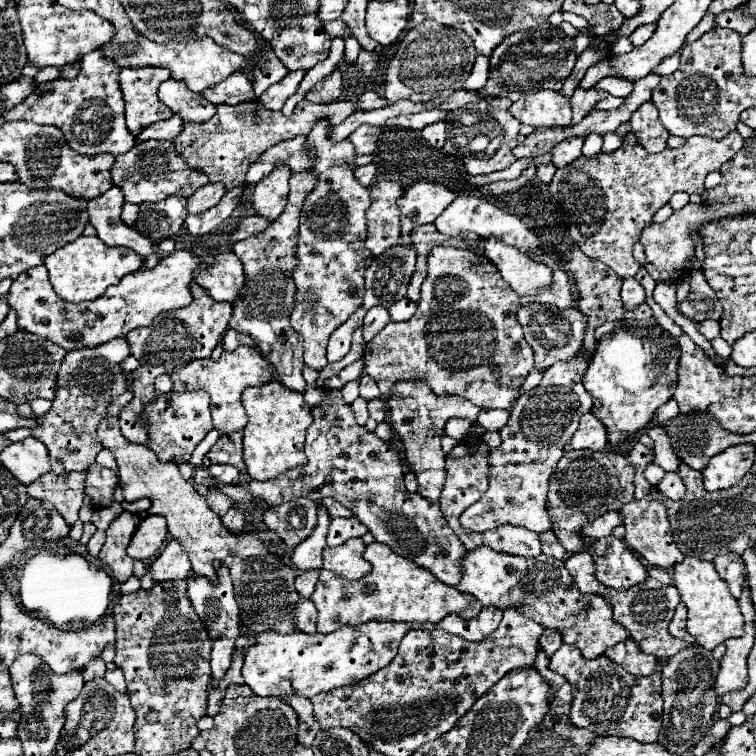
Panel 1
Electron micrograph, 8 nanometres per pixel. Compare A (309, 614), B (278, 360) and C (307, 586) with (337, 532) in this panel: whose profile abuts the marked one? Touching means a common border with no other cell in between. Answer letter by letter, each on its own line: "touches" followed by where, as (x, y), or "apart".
A: apart
B: apart
C: apart

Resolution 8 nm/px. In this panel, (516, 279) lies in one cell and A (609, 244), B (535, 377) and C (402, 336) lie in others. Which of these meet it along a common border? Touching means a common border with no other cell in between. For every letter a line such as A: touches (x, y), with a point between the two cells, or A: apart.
A: apart
B: apart
C: touches (501, 275)

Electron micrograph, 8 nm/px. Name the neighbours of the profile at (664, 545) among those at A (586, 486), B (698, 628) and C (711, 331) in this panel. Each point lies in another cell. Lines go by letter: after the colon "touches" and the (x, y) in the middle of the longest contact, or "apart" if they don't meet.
A: touches (625, 504)
B: touches (677, 562)
C: apart

